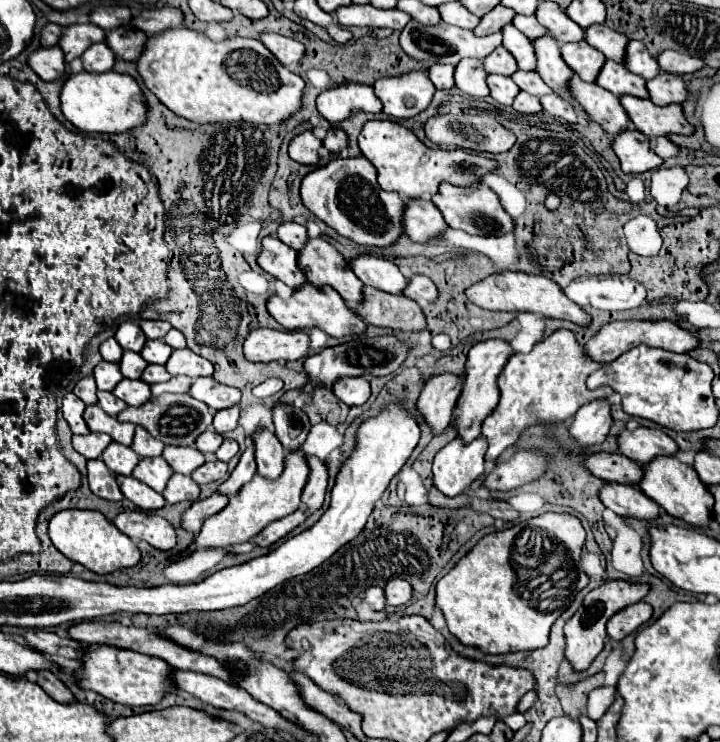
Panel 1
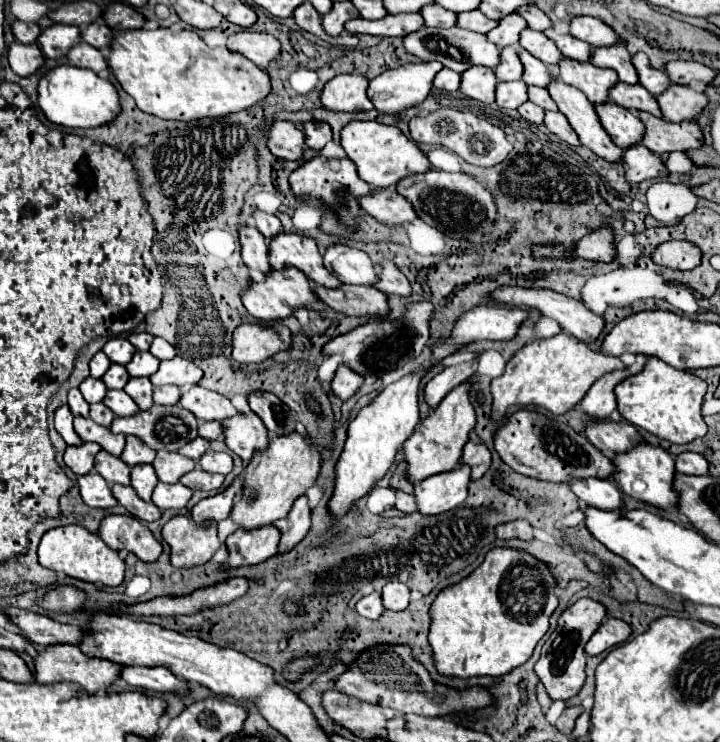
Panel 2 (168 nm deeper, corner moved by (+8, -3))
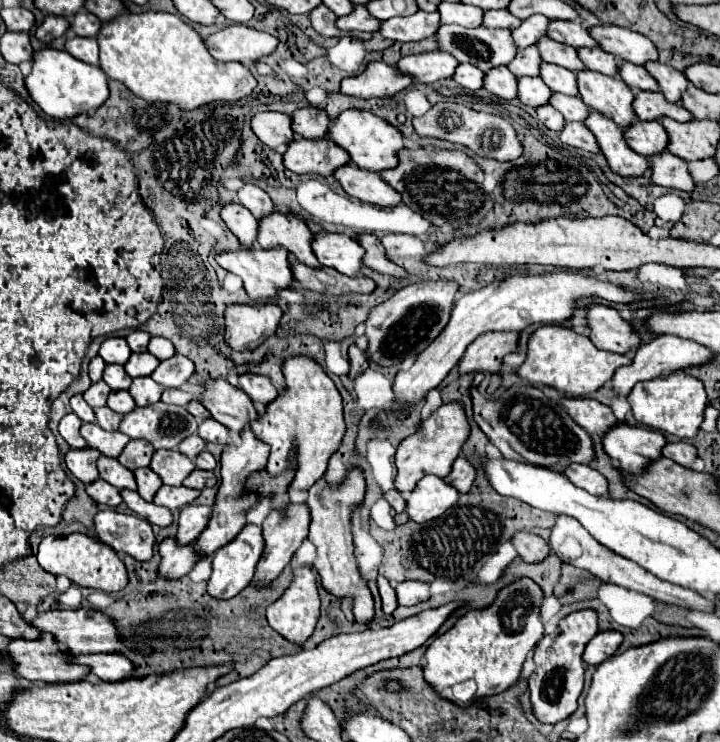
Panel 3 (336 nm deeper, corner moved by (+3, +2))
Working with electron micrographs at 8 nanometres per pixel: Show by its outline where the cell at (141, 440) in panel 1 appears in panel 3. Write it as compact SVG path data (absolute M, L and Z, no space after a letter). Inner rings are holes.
M133 439L133 441L129 441L125 445L125 449L117 457L117 461L133 471L133 469L139 469L139 467L147 467L151 457L153 457L153 453L155 453L155 449L153 449L153 445L149 441Z

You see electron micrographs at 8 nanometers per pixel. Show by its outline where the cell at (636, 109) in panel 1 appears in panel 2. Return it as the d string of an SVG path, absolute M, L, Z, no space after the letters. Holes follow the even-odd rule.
M640 112L640 120L646 126L642 144L660 156L670 152L688 152L704 144L704 132L696 122L672 124L648 112Z

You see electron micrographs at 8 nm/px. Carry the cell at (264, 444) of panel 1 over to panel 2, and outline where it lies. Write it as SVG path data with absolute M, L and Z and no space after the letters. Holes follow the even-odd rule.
M236 414L222 422L226 446L238 454L244 462L250 462L256 450L268 446L268 430L256 414Z

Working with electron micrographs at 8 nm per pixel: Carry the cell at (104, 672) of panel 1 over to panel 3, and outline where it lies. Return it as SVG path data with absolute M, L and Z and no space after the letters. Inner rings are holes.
M43 633L39 639L35 641L27 641L27 639L13 639L7 647L7 653L11 655L11 659L15 661L15 671L19 677L29 679L31 683L41 681L41 683L71 683L71 681L81 681L85 679L87 673L91 673L91 667L87 665L79 665L71 661L71 655L65 651L59 651L57 639L51 633Z

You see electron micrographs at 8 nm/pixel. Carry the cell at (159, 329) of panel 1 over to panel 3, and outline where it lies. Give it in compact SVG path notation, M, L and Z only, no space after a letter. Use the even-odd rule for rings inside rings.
M135 329L135 331L131 331L131 333L127 335L127 343L129 343L131 351L135 351L135 353L147 351L147 343L149 343L149 339L151 339L151 335L145 333L145 331L139 331L139 329Z

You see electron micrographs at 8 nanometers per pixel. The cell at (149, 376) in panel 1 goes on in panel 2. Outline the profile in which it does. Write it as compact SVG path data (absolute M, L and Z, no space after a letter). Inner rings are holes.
M130 378L124 386L124 392L138 404L140 410L148 410L152 402L152 382L148 378Z

